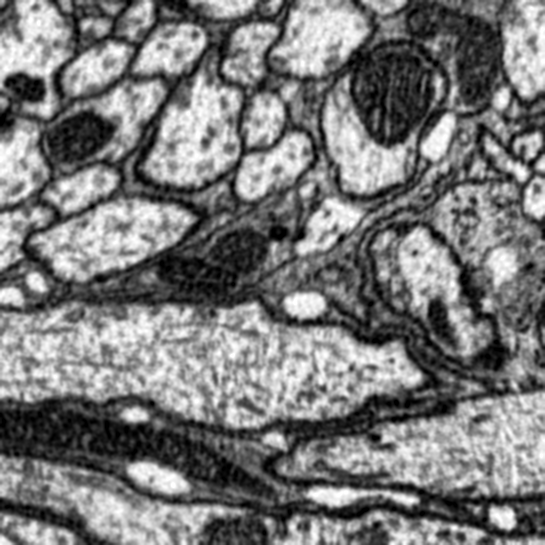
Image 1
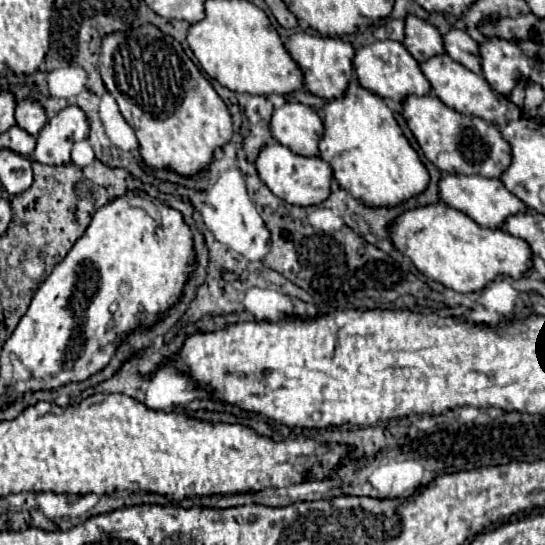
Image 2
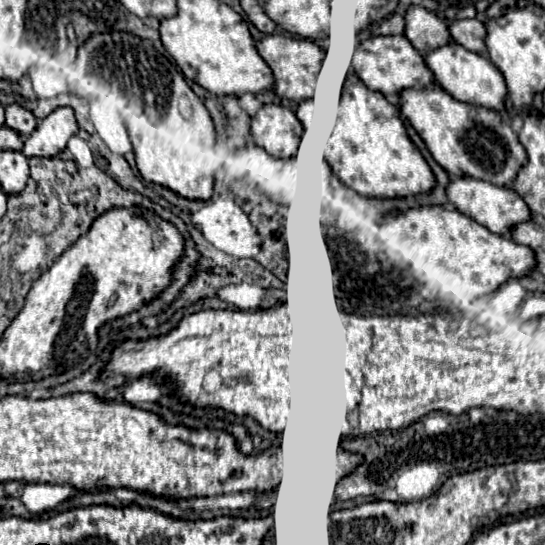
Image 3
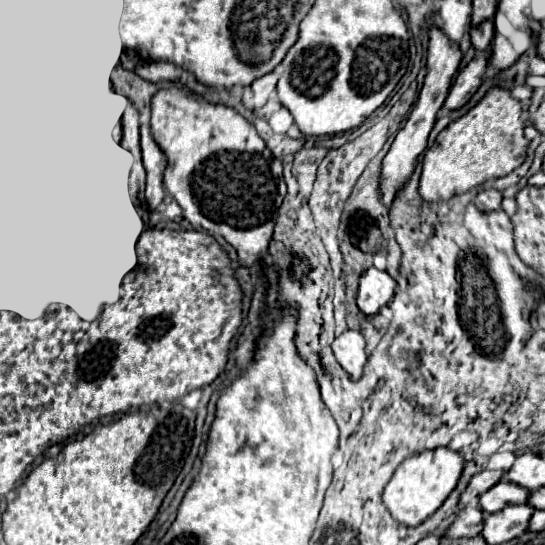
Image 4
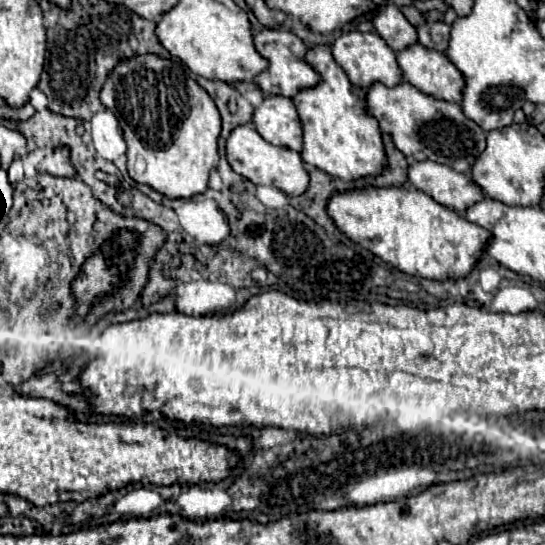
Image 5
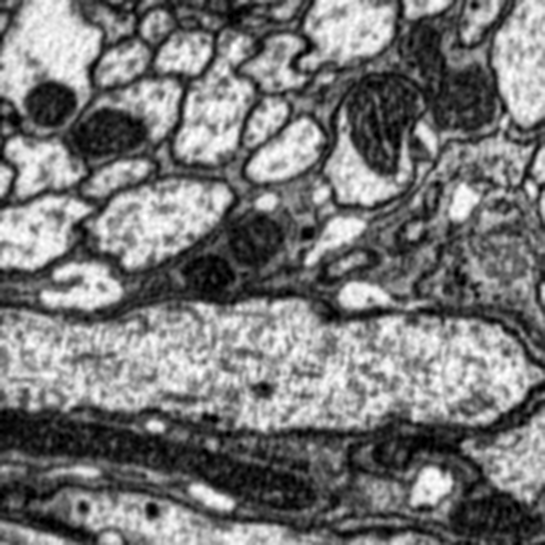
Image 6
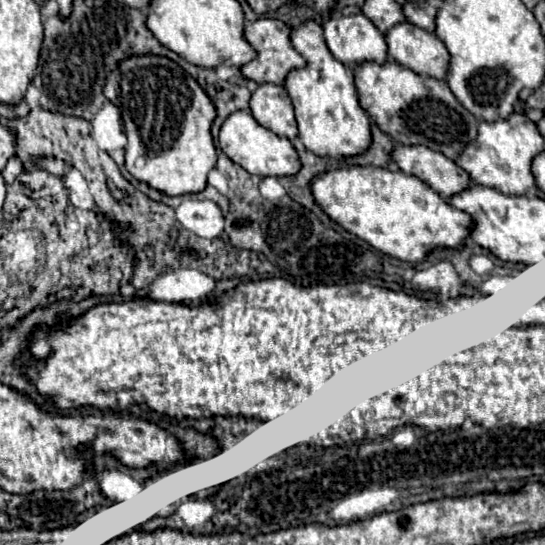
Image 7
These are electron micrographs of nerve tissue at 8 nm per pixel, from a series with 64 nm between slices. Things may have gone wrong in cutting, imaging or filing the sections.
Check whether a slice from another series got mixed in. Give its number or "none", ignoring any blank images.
4

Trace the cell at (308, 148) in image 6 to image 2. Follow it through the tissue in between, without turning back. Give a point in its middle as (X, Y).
(304, 181)

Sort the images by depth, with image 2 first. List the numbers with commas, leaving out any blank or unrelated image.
2, 3, 1, 5, 7, 6

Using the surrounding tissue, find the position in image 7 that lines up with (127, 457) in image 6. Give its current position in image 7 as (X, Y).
(426, 470)

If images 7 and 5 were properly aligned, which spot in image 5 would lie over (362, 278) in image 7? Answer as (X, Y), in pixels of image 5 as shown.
(366, 293)

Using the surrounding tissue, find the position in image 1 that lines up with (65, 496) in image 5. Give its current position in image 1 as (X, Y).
(500, 497)

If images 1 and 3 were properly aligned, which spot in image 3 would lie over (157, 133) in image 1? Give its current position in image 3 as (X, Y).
(399, 138)

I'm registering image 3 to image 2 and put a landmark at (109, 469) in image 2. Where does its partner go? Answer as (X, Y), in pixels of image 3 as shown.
(91, 463)

